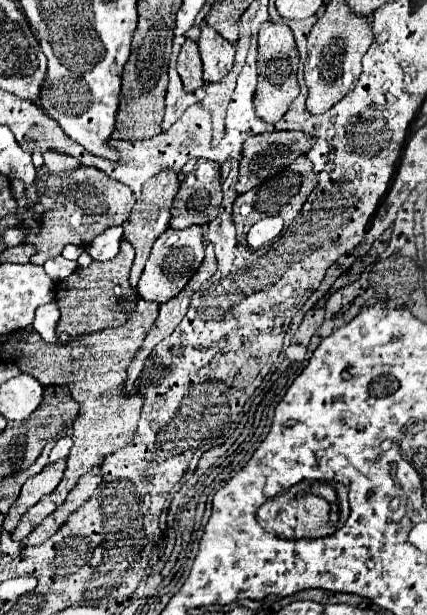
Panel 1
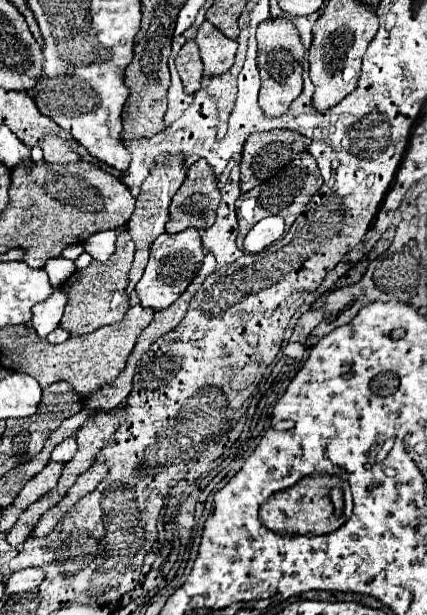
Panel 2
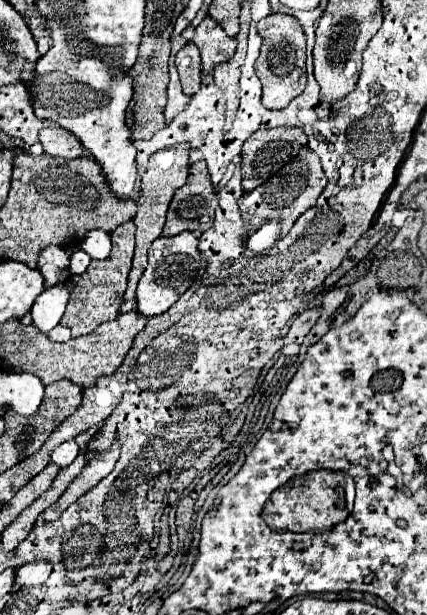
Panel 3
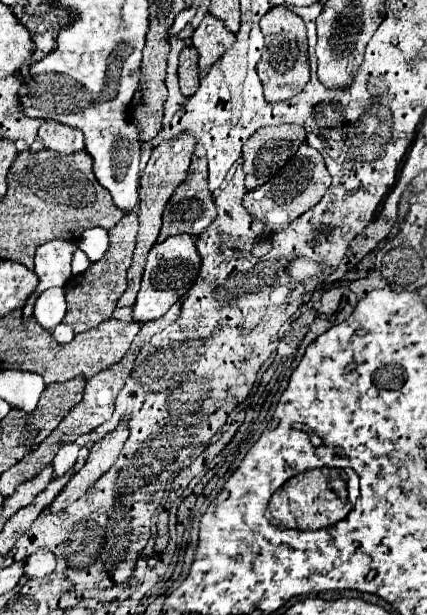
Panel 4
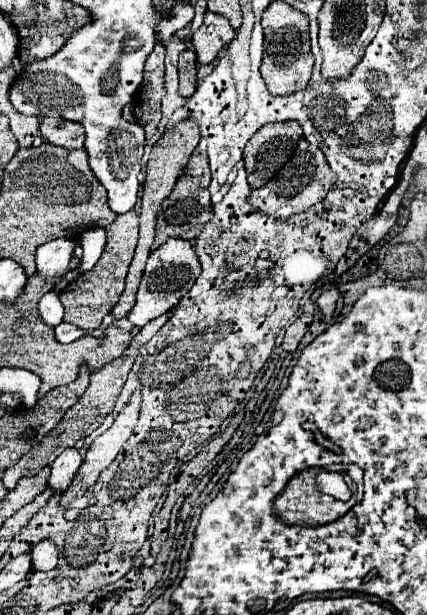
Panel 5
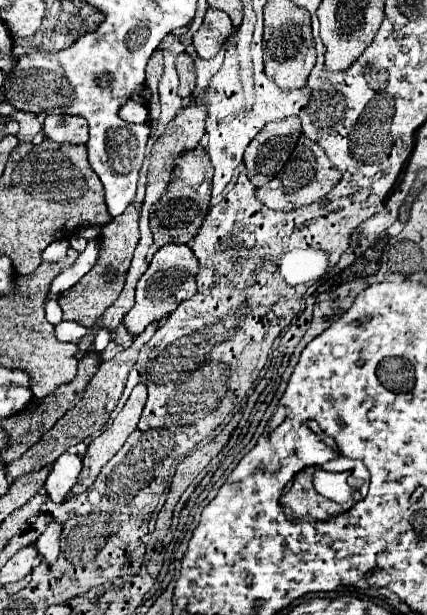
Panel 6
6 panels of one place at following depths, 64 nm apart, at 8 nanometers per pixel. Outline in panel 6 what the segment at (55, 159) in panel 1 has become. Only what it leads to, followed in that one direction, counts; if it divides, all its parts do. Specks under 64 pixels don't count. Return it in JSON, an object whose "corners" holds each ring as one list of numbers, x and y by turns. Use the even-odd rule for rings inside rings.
{"corners":[[46,116,44,134,48,140,60,144,86,144,88,124,76,116]]}

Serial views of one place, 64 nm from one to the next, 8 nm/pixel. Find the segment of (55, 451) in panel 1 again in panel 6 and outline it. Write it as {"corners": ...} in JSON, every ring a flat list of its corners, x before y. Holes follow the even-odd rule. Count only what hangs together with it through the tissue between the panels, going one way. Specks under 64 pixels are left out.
{"corners":[[64,452,52,466,50,476,44,484,48,498,52,498,54,502,64,502,66,494,72,490,72,486,78,480,78,474,82,470,82,460,78,454,70,454]]}

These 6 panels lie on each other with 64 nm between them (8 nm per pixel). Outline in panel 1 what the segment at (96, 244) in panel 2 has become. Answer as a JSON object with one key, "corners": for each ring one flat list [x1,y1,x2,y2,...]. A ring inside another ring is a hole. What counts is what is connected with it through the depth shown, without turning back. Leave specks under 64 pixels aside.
{"corners":[[114,226,104,230,92,244,86,246,86,252,92,256,92,260,112,260,118,254,122,240,122,226]]}

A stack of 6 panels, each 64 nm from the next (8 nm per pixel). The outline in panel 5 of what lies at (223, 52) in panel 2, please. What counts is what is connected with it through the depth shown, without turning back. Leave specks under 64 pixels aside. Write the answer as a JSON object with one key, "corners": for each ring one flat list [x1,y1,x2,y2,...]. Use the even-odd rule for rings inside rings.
{"corners":[[206,12,204,24,194,32,192,44,200,64,210,64,216,56,234,40,236,32,230,28,228,20,220,14]]}

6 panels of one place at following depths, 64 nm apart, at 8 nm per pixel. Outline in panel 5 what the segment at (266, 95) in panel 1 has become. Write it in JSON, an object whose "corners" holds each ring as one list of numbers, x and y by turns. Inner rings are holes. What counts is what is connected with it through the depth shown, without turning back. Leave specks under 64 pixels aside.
{"corners":[[272,2,262,14,264,28,264,58,260,64,260,74,268,86,272,96,290,96,302,88,306,88,314,56,310,52,310,36,308,36,308,18,288,6,286,2]]}

